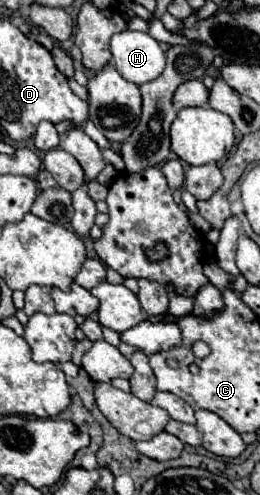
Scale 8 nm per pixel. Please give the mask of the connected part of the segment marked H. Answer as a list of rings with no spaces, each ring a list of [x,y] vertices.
[[[119,32],[111,38],[115,70],[133,84],[155,80],[165,68],[165,50],[147,32]]]

